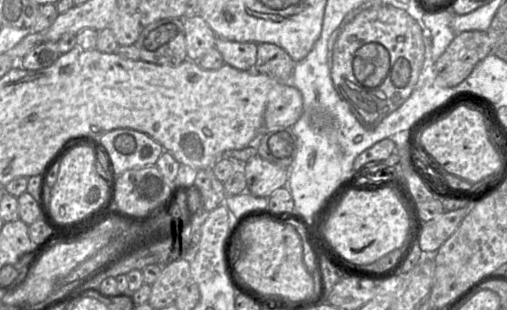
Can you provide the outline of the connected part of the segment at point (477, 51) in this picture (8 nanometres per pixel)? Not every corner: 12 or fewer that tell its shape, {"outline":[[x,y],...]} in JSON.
{"outline":[[486,31],[456,34],[432,66],[459,85],[490,53]]}

